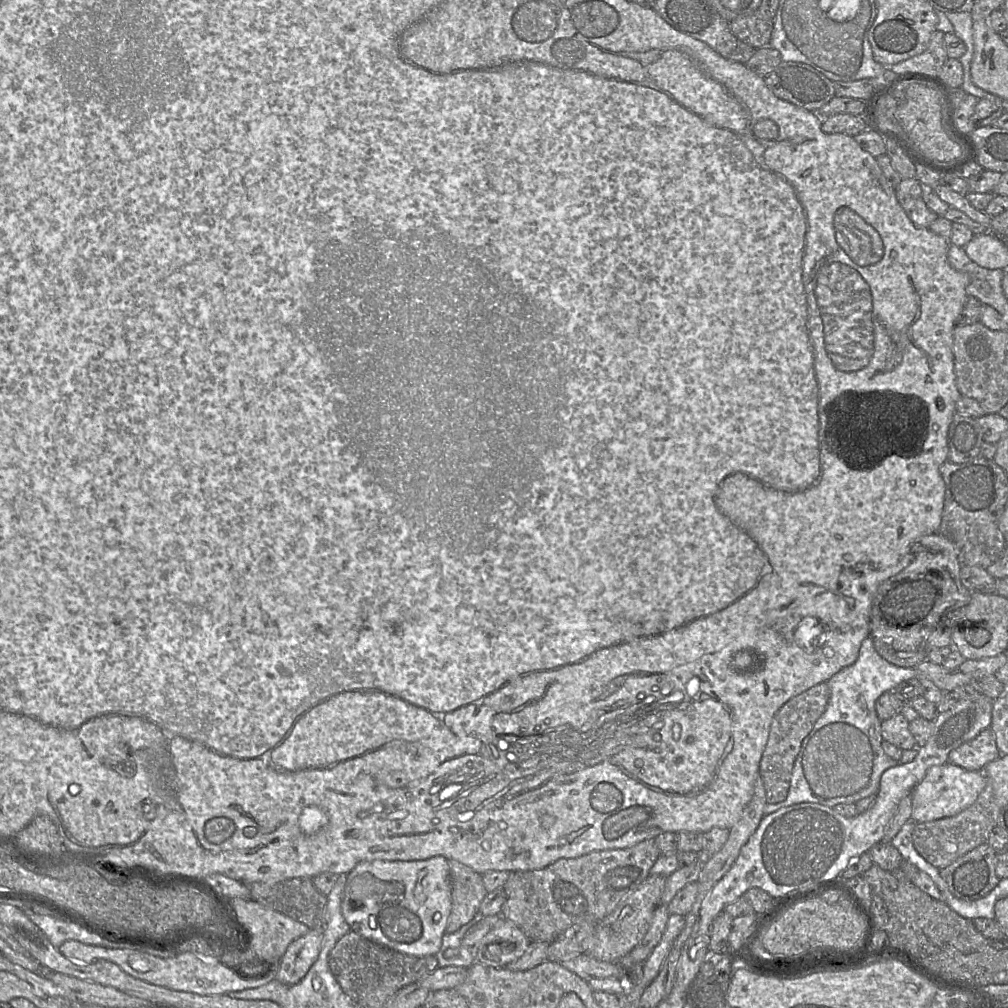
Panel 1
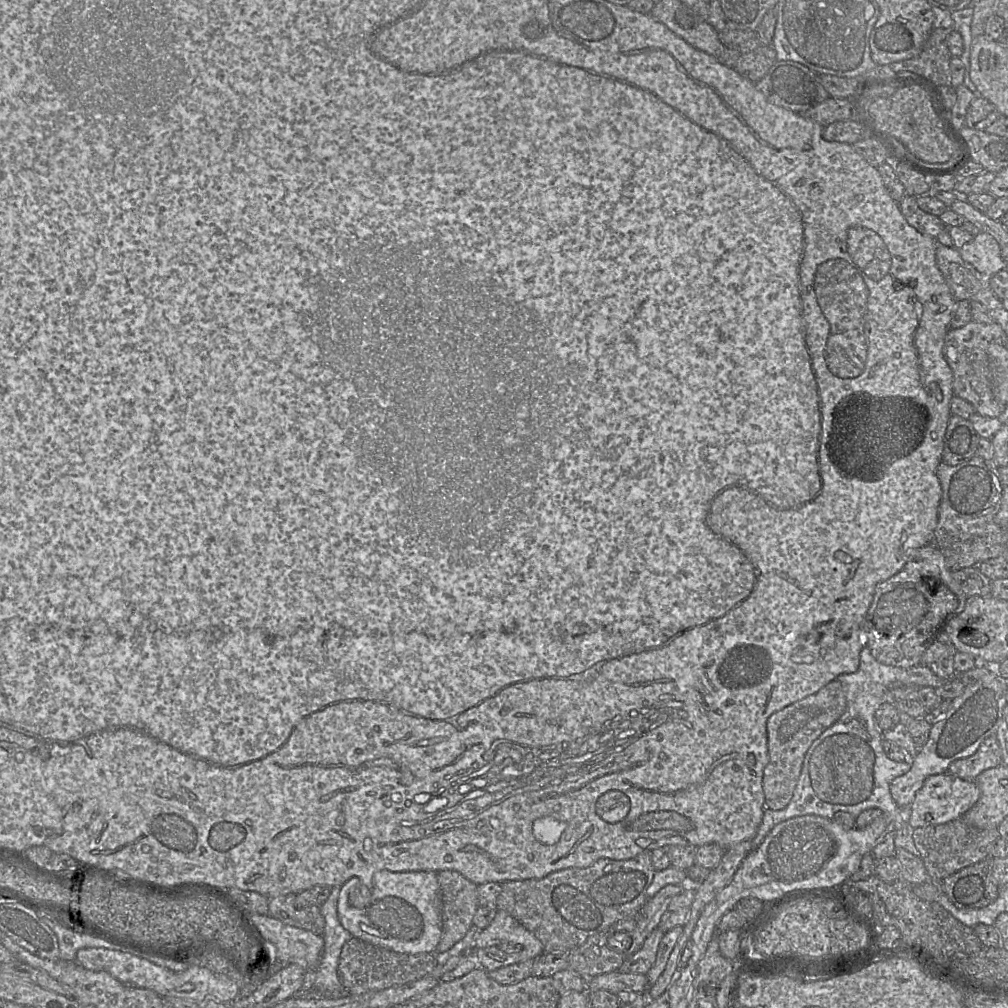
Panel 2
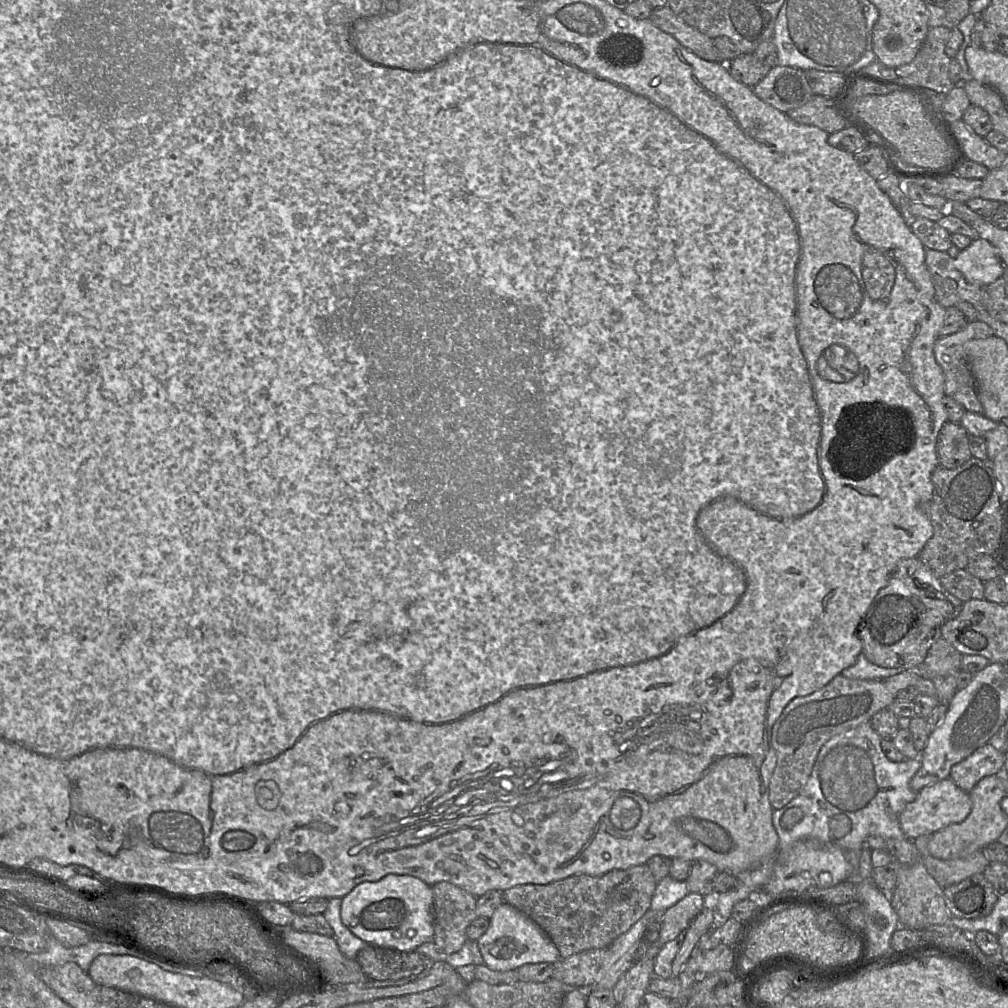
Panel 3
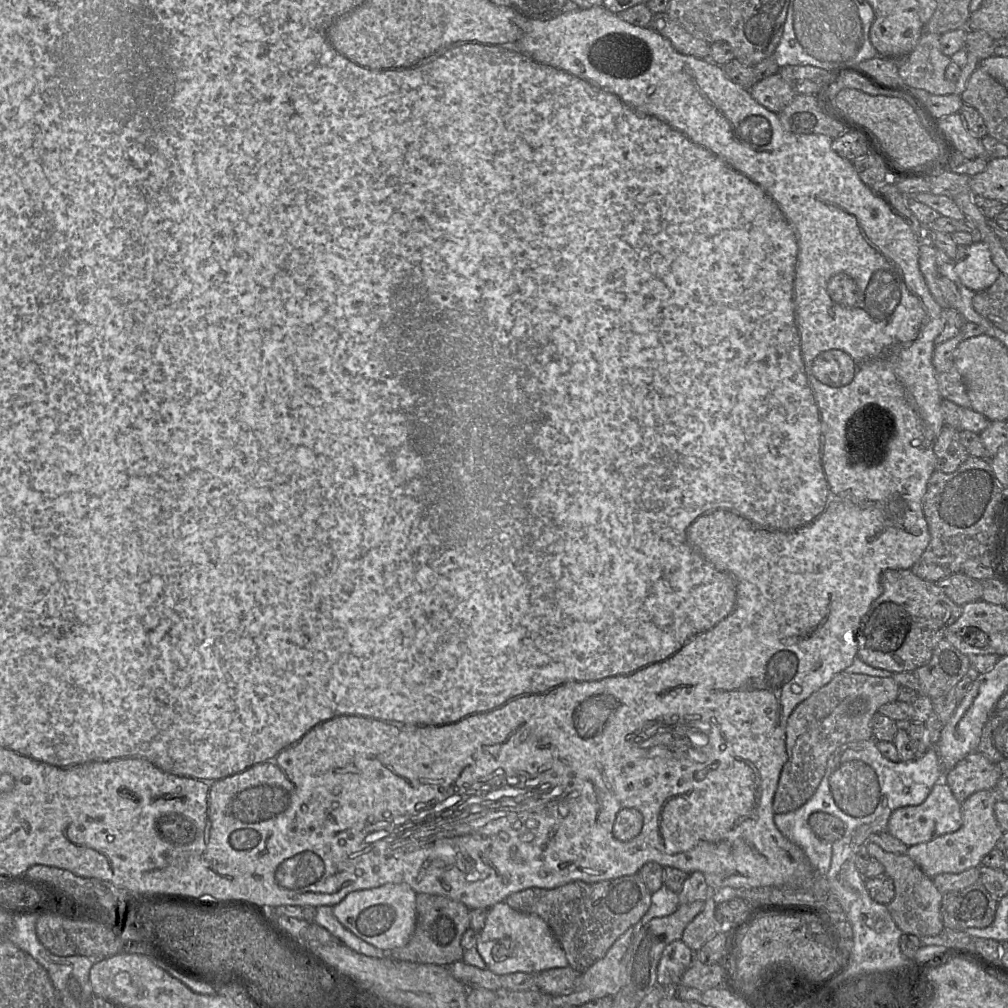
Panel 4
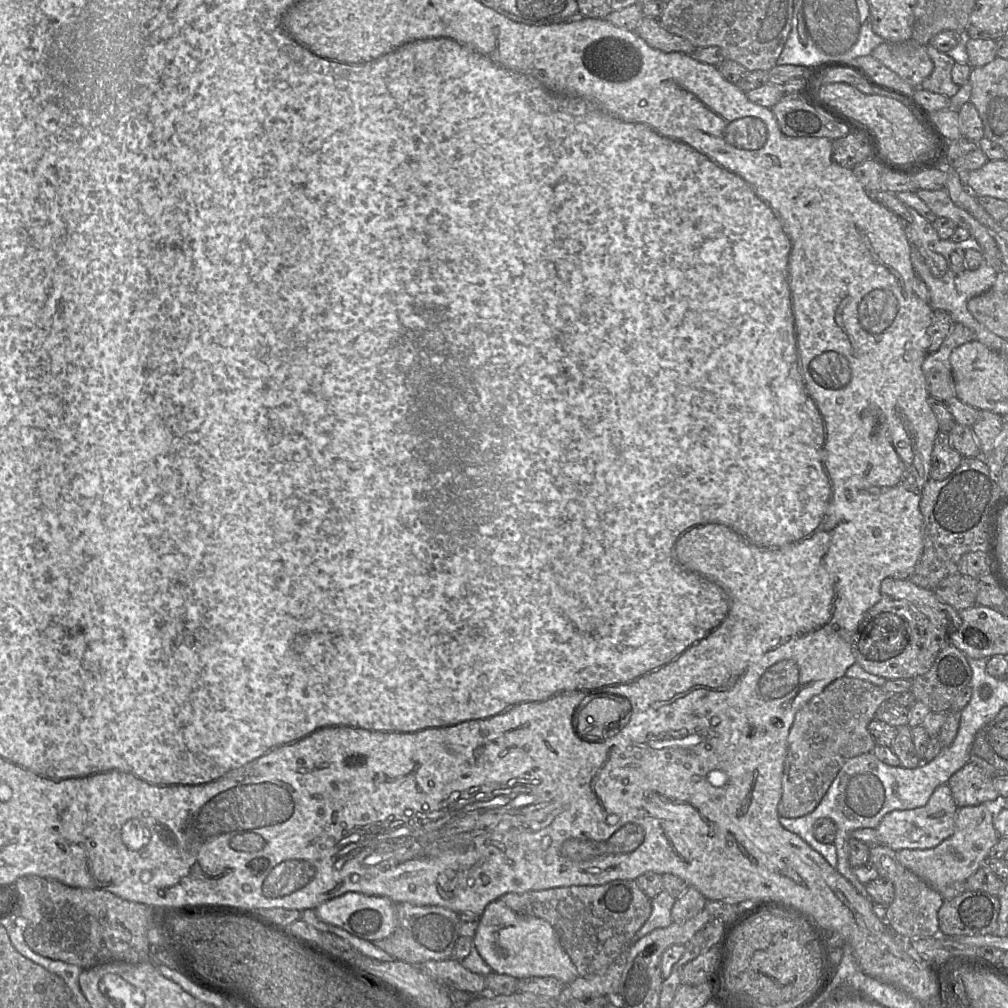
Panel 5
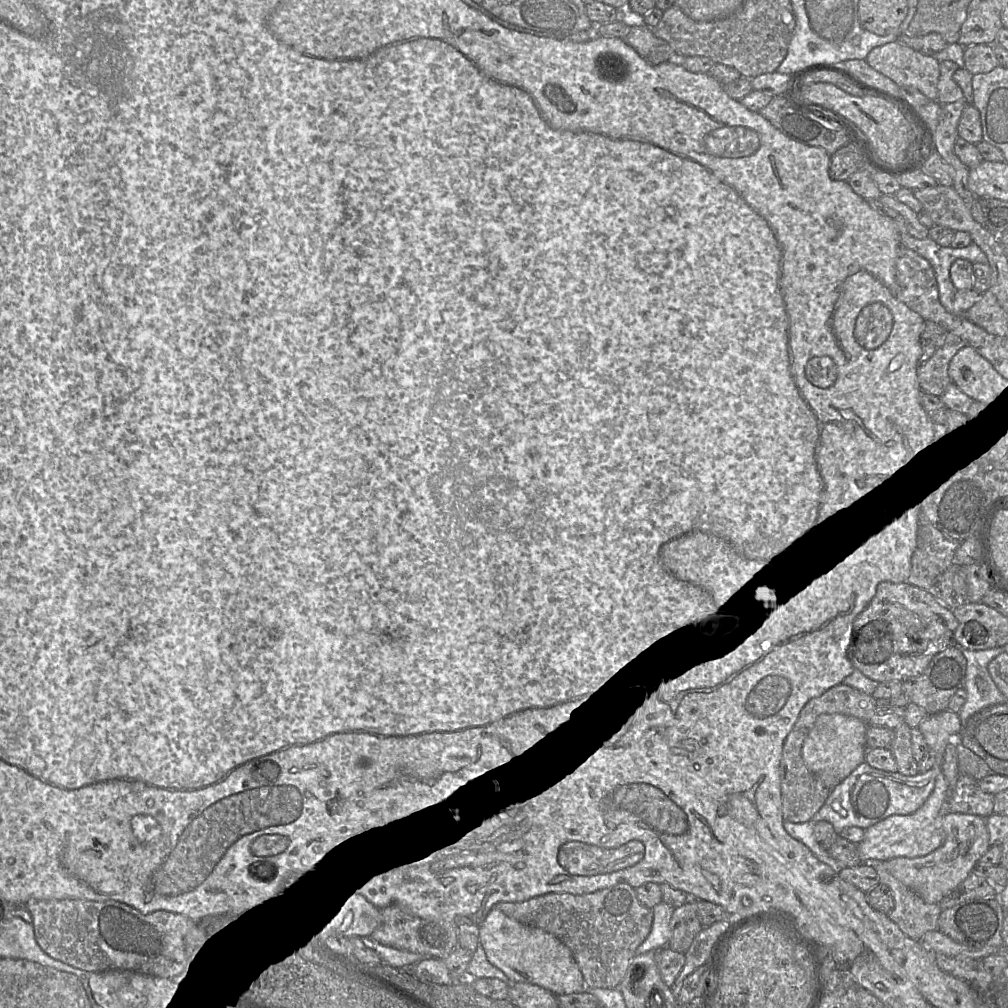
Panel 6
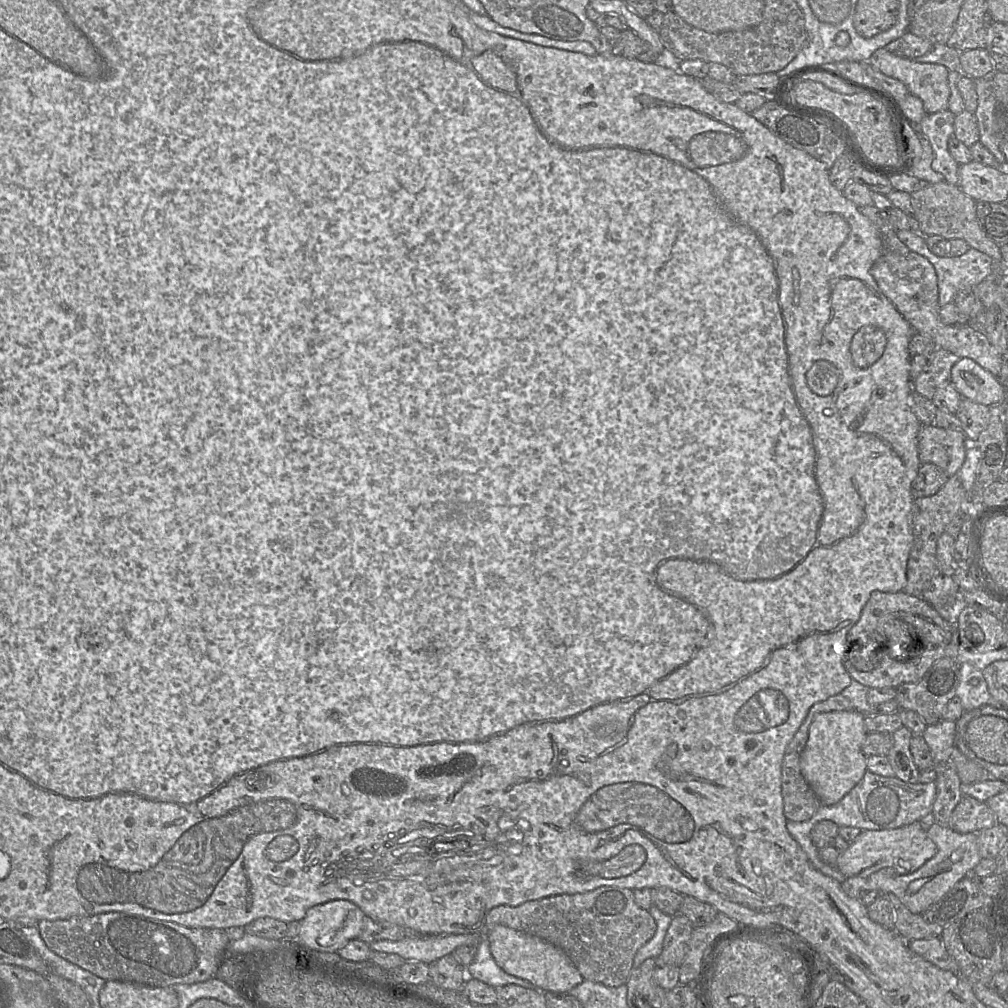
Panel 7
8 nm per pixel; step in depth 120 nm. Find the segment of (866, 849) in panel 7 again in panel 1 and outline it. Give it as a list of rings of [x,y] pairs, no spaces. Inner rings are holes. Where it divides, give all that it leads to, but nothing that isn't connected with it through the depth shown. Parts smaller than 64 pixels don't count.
[[[948,762],[932,766],[911,793],[911,820],[915,823],[923,823],[955,816],[976,801],[985,785],[986,776],[983,771],[969,771]]]

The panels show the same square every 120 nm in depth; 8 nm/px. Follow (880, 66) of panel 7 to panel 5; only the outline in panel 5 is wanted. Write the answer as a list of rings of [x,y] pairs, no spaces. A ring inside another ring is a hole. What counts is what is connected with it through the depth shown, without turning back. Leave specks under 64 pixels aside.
[[[912,39],[901,43],[883,42],[872,51],[871,56],[914,88],[920,88],[934,69],[926,46]]]

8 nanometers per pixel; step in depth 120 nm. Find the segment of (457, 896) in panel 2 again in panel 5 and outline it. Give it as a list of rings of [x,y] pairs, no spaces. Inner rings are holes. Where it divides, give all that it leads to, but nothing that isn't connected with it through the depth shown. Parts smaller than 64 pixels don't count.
[[[411,903],[396,905],[397,925],[387,938],[372,941],[374,945],[395,959],[421,965],[426,961],[444,961],[452,958],[453,949],[459,939],[460,915],[440,906],[416,906]]]

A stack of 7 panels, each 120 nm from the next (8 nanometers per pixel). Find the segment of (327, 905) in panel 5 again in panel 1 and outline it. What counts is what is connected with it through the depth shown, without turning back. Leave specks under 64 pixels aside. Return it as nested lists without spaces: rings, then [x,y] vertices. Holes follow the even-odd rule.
[[[443,856],[425,860],[360,862],[348,874],[342,915],[358,935],[409,956],[436,955],[451,912],[449,861]]]

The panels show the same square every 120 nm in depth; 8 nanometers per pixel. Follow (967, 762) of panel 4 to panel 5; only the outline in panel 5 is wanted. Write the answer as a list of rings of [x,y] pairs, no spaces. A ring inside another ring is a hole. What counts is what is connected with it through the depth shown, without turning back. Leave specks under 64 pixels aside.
[[[970,761],[949,778],[947,785],[958,808],[1001,804],[1000,795],[993,786],[992,779]]]

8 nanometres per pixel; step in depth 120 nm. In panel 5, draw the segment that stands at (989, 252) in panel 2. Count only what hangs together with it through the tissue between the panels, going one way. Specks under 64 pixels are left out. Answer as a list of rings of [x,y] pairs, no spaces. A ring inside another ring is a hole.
[[[985,259],[975,270],[963,270],[954,279],[956,289],[970,299],[986,292],[996,280],[997,272]]]

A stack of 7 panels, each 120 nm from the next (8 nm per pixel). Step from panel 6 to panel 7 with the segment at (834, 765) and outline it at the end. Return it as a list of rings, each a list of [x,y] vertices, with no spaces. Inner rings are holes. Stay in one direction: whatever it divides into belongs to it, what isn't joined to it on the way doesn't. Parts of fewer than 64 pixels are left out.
[[[855,709],[818,713],[809,727],[806,745],[800,756],[800,770],[805,780],[817,795],[821,805],[838,803],[863,778],[867,771],[867,757],[862,752],[862,744],[867,735],[865,715]]]

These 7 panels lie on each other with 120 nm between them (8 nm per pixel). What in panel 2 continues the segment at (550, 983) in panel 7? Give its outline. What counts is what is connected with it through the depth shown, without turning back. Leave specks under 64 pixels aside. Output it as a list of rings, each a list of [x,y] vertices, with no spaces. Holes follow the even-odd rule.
[[[497,910],[489,926],[479,932],[475,947],[474,958],[478,965],[487,972],[529,959],[535,959],[545,952],[541,941],[503,910]]]

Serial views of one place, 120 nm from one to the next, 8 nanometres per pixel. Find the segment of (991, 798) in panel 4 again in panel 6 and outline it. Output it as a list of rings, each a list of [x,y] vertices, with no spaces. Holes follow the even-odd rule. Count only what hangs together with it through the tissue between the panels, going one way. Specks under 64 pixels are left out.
[[[949,811],[942,816],[942,829],[945,832],[943,844],[926,856],[885,861],[888,872],[928,904],[938,904],[962,883],[990,847],[986,818],[981,816]]]

